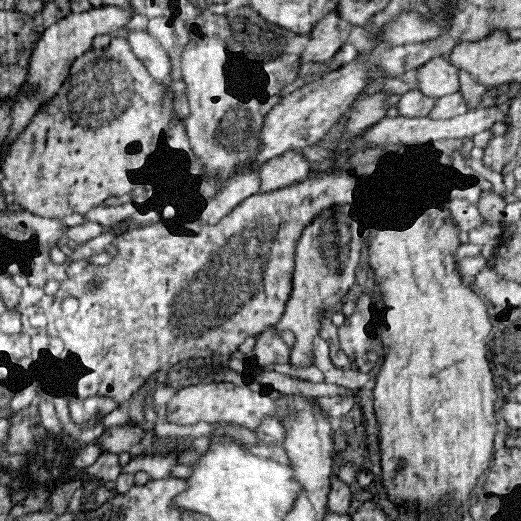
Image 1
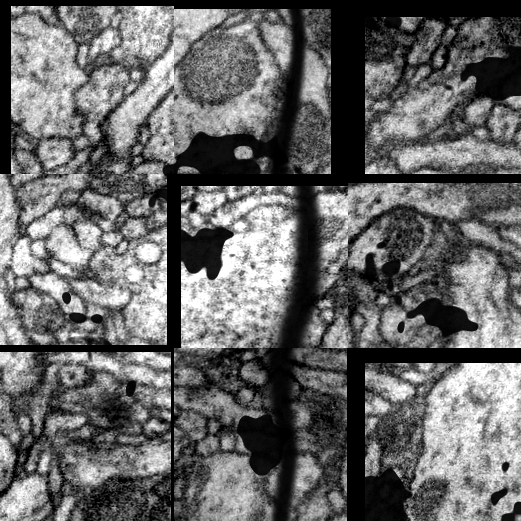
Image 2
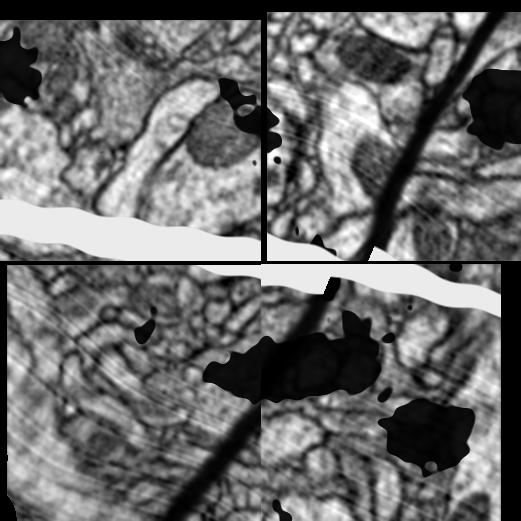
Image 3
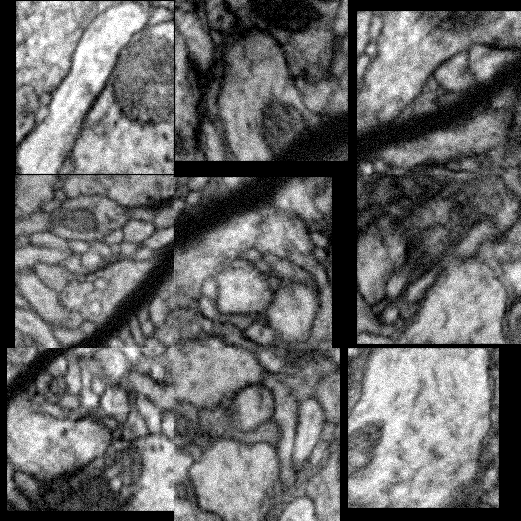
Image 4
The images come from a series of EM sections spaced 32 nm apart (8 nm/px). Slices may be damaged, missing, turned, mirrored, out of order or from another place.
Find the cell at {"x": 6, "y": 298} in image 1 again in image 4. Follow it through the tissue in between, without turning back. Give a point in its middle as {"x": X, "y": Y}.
{"x": 54, "y": 277}

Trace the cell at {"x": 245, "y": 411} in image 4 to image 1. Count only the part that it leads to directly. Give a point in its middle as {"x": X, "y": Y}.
{"x": 271, "y": 427}

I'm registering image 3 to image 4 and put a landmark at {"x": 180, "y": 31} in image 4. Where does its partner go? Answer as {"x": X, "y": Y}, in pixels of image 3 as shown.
{"x": 276, "y": 97}

